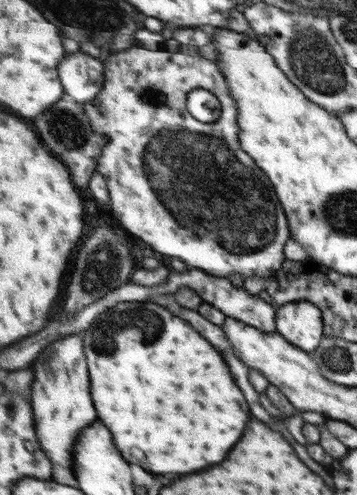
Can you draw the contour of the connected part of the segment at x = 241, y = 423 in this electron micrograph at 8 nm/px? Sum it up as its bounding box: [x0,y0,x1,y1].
[82,302,249,474]

